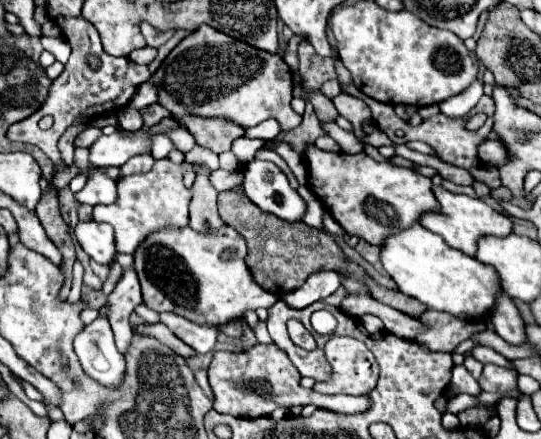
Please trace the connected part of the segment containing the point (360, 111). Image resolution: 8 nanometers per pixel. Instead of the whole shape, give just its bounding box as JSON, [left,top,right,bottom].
[333,92,371,141]

